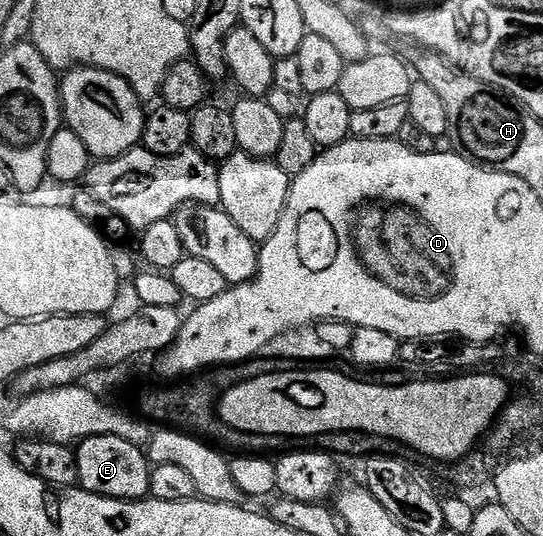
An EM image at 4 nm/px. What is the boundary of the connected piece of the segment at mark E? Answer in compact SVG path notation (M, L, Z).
M95 435L83 439L75 448L75 453L80 478L79 486L83 490L107 499L135 501L149 498L153 464L149 463L144 447L134 445L130 441L122 441L122 437Z

